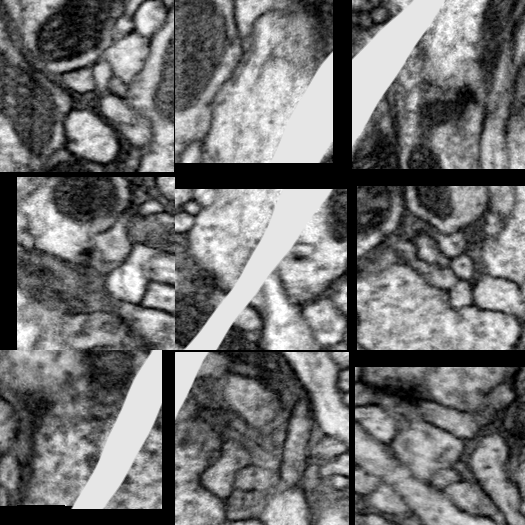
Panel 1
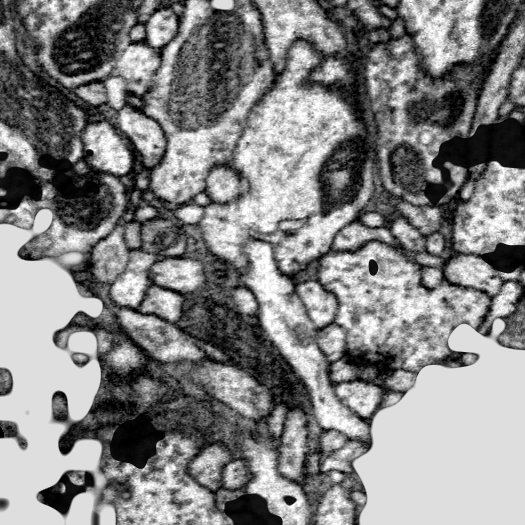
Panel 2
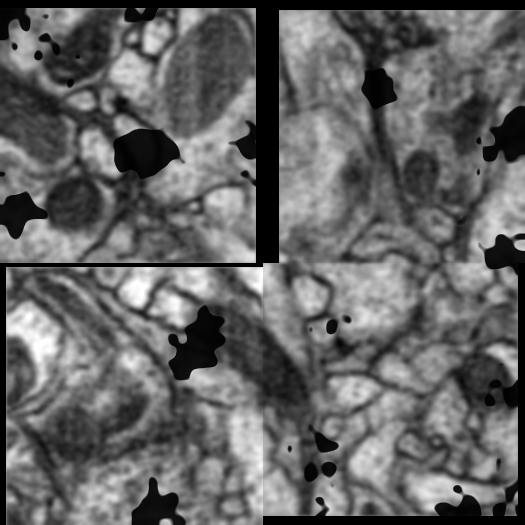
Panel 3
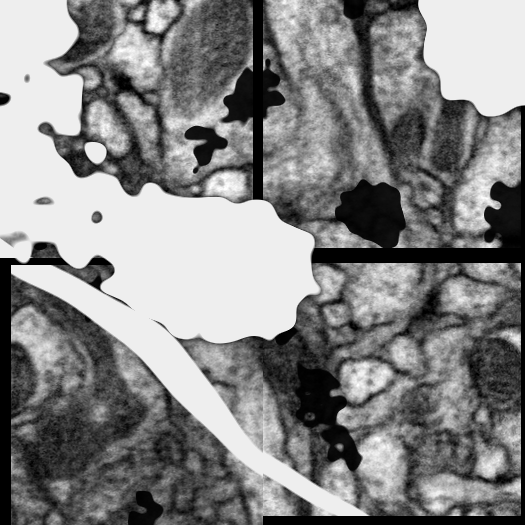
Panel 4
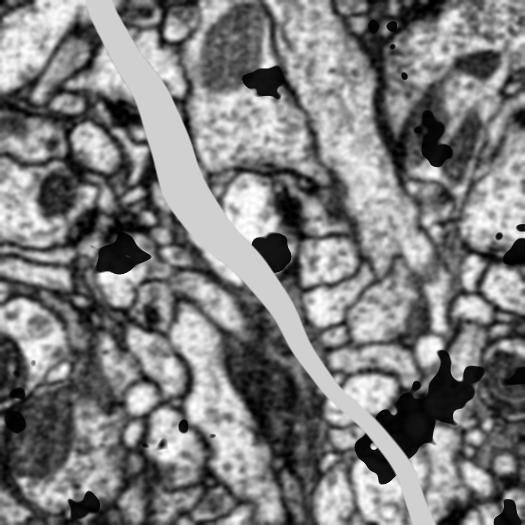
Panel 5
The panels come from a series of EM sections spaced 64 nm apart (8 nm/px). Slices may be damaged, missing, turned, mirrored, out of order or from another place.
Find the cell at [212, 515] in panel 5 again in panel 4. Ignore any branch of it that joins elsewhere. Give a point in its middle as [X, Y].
[236, 509]

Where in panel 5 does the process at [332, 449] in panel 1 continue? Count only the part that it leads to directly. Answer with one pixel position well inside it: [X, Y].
[348, 440]

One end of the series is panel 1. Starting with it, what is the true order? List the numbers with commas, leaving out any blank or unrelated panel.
1, 2, 3, 4, 5

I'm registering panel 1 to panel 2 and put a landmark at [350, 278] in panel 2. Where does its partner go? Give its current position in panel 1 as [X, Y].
[374, 300]

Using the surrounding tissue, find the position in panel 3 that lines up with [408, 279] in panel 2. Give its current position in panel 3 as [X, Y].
[401, 269]

